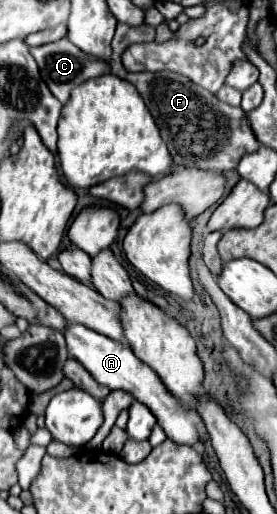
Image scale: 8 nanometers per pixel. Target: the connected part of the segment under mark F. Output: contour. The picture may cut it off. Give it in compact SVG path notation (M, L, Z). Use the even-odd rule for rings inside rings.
M117 25L115 37L113 37L113 55L111 55L111 73L131 81L139 93L143 95L163 141L167 143L167 149L177 165L183 167L197 167L197 169L209 169L209 171L231 171L239 165L241 157L245 153L255 153L259 149L259 141L249 129L247 115L241 107L227 105L219 101L213 93L201 89L199 85L193 85L185 75L179 73L131 73L123 67L121 55L123 51L133 43L147 43L155 39L155 27L151 25Z

